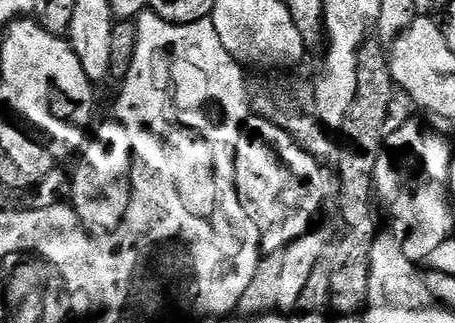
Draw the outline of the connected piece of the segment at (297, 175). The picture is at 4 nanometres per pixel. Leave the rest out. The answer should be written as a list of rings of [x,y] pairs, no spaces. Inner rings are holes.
[[[252,115],[250,119],[248,119],[241,138],[237,142],[237,150],[235,151],[235,189],[239,195],[241,206],[245,210],[245,214],[249,214],[249,218],[253,218],[253,226],[257,226],[257,230],[259,231],[259,247],[264,253],[282,253],[295,240],[299,240],[307,235],[308,232],[312,231],[314,224],[311,223],[314,222],[315,215],[322,210],[323,199],[327,196],[327,184],[323,181],[323,172],[319,168],[322,168],[320,161],[312,159],[308,152],[301,150],[301,148],[293,142],[293,138],[289,138],[289,134],[285,134],[279,126],[273,126],[271,122],[261,119],[260,116],[257,115]]]

